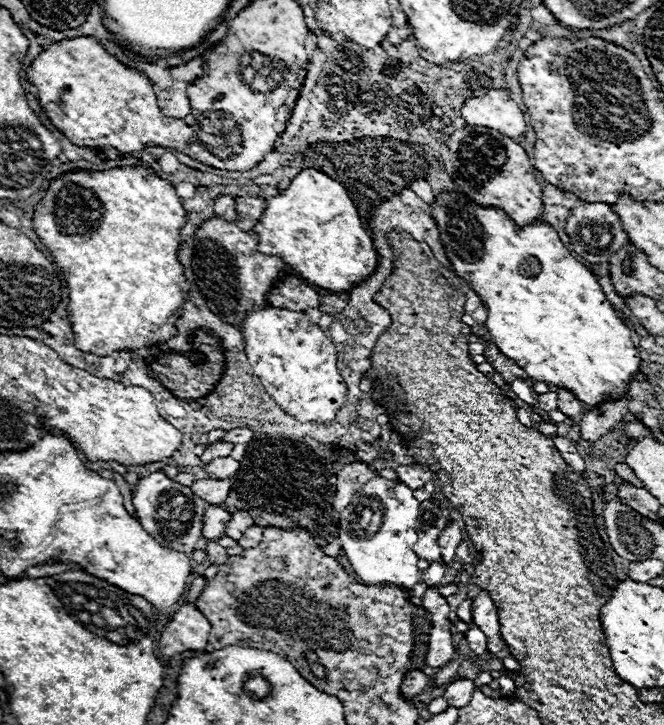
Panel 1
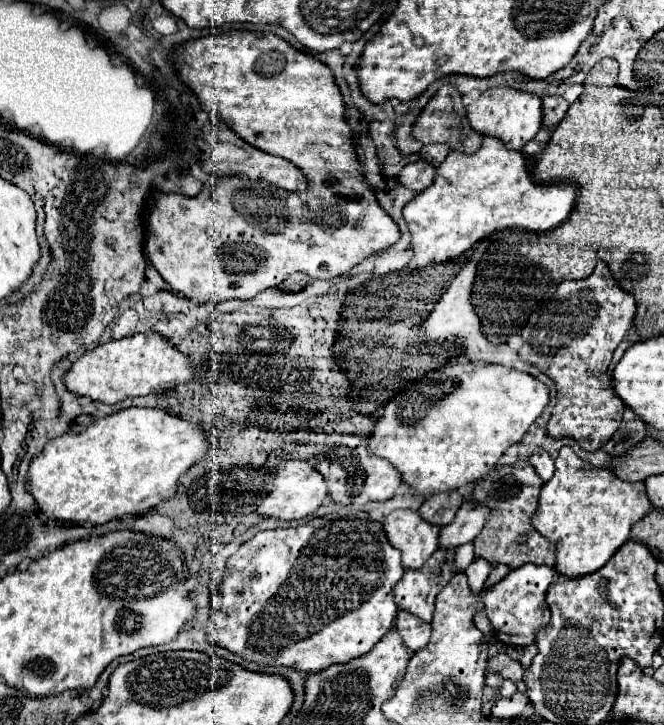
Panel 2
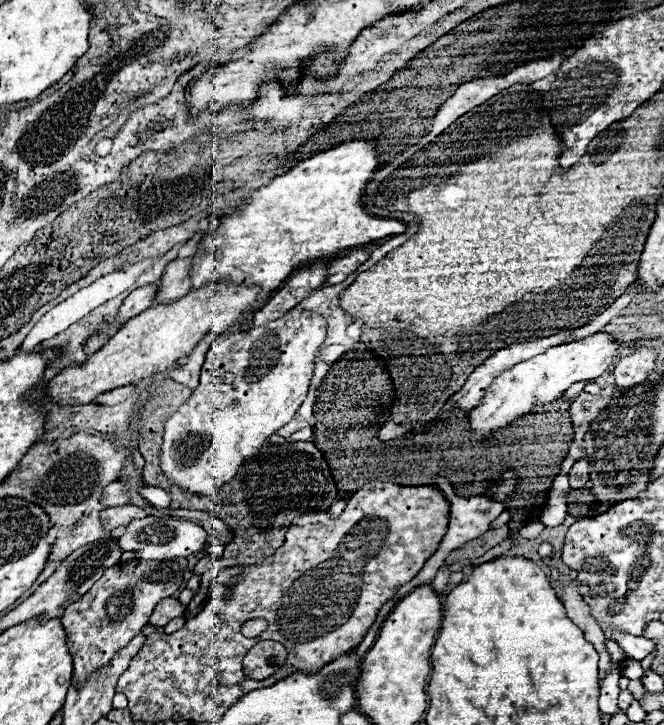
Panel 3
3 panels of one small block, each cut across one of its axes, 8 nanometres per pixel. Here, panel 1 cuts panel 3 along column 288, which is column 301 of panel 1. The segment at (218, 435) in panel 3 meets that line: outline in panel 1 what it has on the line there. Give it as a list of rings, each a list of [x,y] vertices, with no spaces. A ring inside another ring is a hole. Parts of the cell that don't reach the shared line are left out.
[[[268,304],[262,310],[248,310],[240,330],[244,336],[248,362],[254,368],[254,374],[260,378],[262,386],[266,386],[268,394],[278,402],[278,406],[284,412],[288,412],[300,422],[308,422],[308,420],[330,422],[336,416],[336,410],[340,410],[346,398],[346,384],[336,368],[336,358],[338,358],[336,348],[330,342],[330,338],[320,330],[320,326],[308,322],[300,312],[276,308]]]

